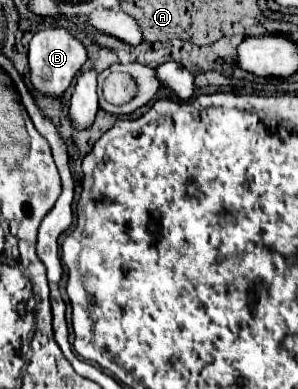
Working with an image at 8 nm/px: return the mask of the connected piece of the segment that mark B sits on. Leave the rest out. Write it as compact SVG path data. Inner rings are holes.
M52 27L42 29L32 37L28 57L30 57L32 85L50 97L58 97L70 87L72 79L86 63L86 47L72 35L68 27Z

